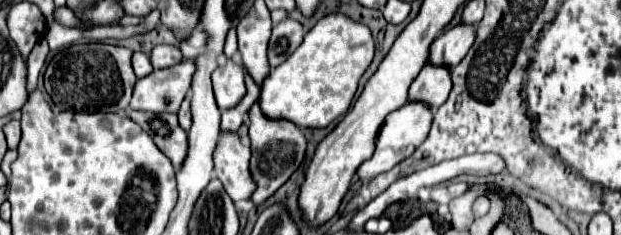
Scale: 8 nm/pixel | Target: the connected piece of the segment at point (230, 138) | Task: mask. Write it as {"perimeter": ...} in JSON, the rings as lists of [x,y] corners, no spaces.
{"perimeter":[[[224,132],[220,136],[218,146],[216,146],[216,152],[214,152],[214,174],[224,184],[224,190],[232,198],[232,202],[248,200],[252,196],[256,184],[254,184],[254,178],[250,174],[250,148],[240,142],[238,134]]]}

